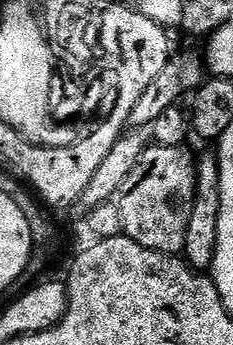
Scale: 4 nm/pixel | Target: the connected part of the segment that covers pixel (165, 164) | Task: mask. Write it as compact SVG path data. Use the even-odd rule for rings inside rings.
M149 146L139 158L135 170L127 174L115 202L123 214L124 235L130 236L139 246L147 246L169 256L184 253L187 226L197 193L197 162L194 153L182 146Z

